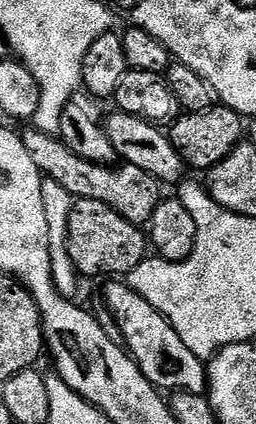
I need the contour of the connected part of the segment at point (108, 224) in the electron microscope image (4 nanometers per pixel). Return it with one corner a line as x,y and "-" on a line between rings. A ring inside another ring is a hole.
76,199
73,211
67,217
67,245
78,275
89,278
107,276
128,276
143,261
146,261
147,234
142,227
128,222
115,208
99,200

